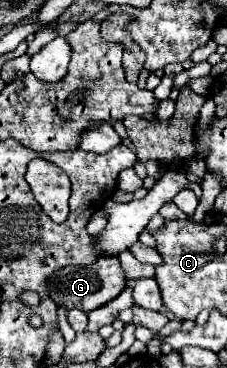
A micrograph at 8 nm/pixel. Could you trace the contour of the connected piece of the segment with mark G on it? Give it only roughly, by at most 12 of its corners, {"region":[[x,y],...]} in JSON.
{"region":[[118,257],[48,277],[58,307],[84,313],[126,287]]}

